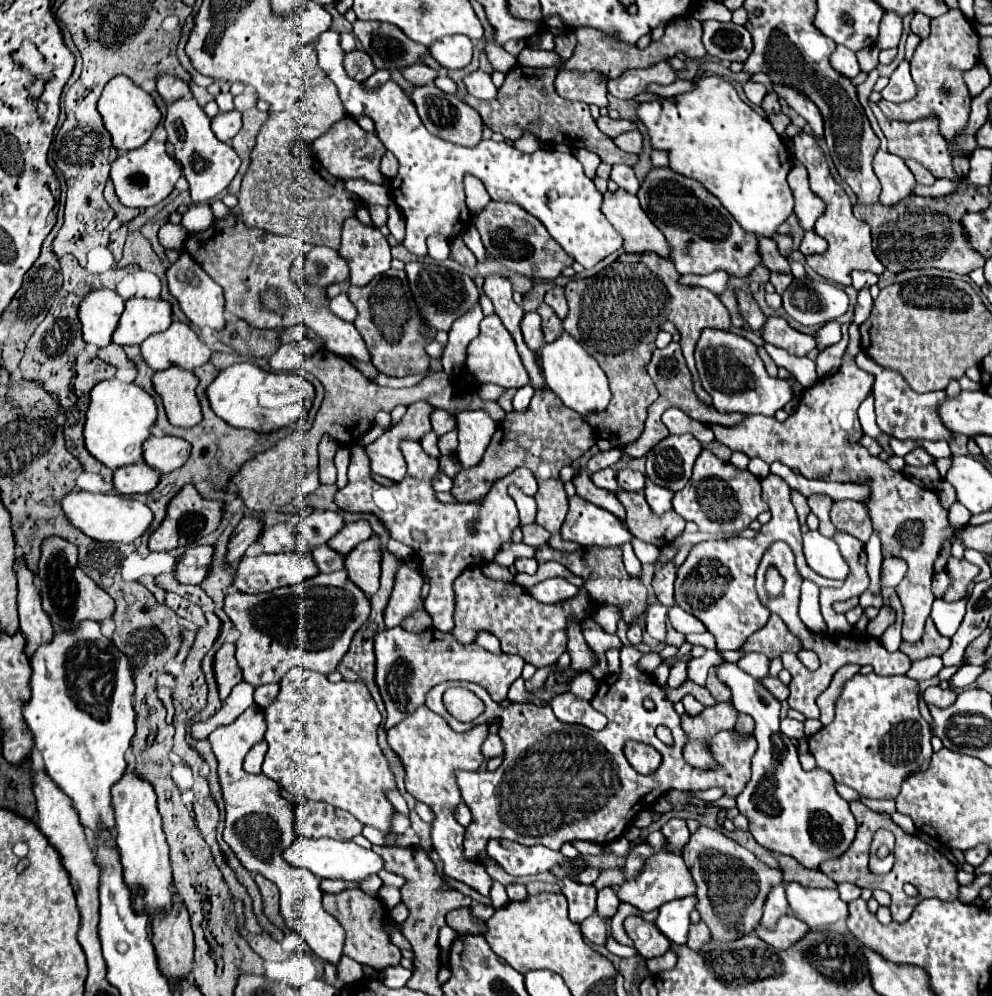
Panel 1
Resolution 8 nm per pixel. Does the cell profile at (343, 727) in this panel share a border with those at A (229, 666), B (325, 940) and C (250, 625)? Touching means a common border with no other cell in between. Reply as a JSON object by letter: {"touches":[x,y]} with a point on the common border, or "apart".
{"A":"apart","B":{"touches":[266,724]},"C":{"touches":[307,669]}}

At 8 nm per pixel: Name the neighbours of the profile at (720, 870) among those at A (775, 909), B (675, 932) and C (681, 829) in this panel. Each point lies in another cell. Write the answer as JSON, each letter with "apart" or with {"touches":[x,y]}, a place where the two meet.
{"A":{"touches":[765,901]},"B":{"touches":[697,900]},"C":{"touches":[684,845]}}

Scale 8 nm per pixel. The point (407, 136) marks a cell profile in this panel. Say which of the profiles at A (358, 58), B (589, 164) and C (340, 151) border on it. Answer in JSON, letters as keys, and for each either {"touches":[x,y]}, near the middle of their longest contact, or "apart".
{"A":{"touches":[345,70]},"B":{"touches":[581,165]},"C":{"touches":[380,141]}}

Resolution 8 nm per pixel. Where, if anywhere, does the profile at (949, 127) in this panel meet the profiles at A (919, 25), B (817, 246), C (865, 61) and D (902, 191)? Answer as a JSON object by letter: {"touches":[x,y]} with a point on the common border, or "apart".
{"A":{"touches":[930,30]},"B":"apart","C":"apart","D":"apart"}

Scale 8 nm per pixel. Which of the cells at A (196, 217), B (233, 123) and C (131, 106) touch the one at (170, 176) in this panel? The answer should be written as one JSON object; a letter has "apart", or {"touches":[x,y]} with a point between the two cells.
{"A":"apart","B":"apart","C":{"touches":[135,148]}}

